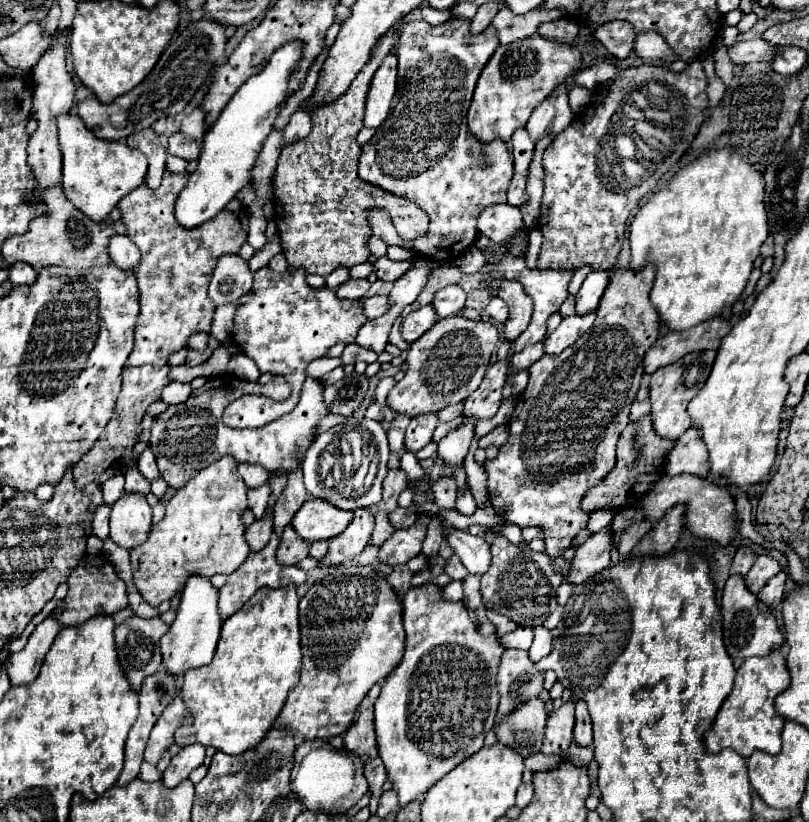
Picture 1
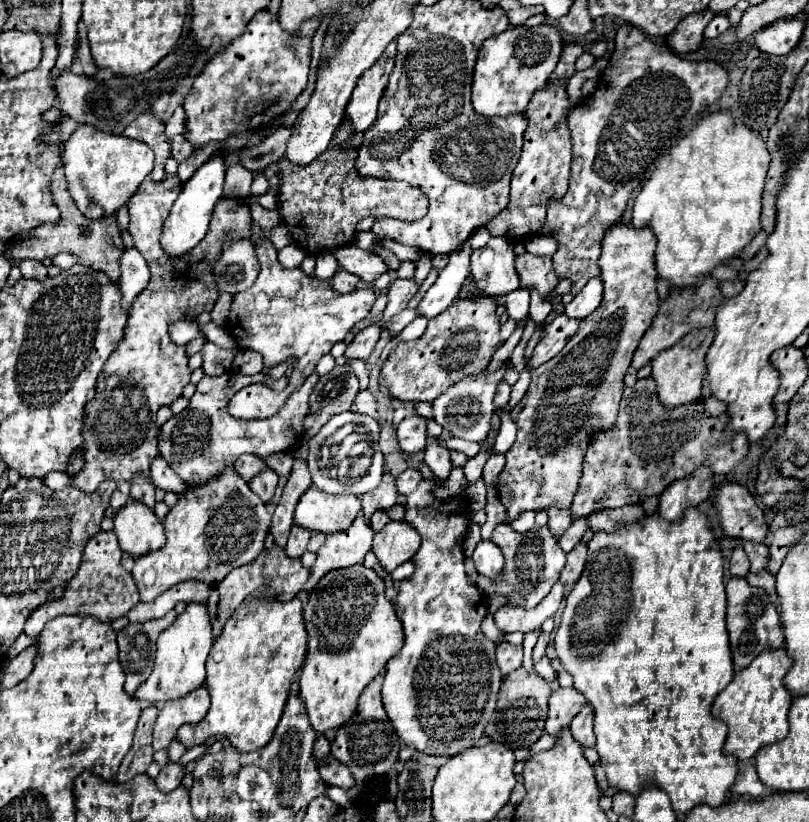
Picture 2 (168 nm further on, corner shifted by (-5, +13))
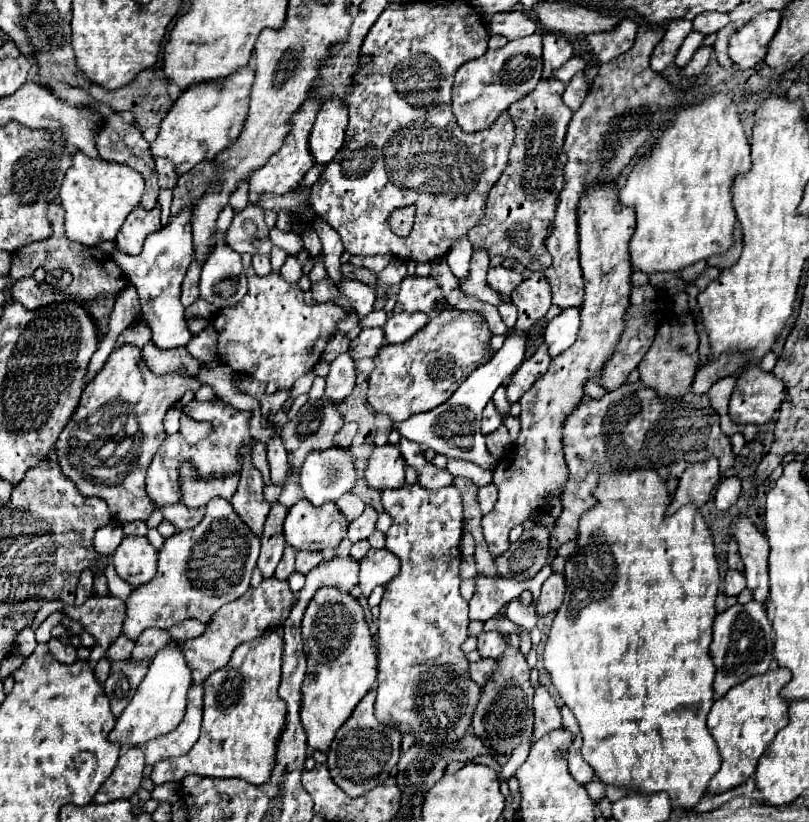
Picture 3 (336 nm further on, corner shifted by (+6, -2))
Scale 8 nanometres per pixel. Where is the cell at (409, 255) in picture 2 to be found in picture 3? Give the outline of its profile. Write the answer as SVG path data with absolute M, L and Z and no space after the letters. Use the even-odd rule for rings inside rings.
M351 256L351 264L353 266L363 266L369 268L371 272L381 272L381 268L385 268L389 264L391 256Z

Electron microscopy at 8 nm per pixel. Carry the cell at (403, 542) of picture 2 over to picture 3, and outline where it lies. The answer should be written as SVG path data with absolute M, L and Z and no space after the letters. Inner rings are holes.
M387 548L369 550L361 558L359 566L361 566L359 588L365 598L369 598L369 594L373 592L375 586L389 584L389 580L393 580L393 576L397 576L397 572L399 572L399 560Z

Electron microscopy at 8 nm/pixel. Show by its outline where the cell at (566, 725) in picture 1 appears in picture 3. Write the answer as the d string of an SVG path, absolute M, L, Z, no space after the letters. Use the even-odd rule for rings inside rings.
M539 686L535 690L535 698L533 698L533 712L535 712L535 730L533 730L533 740L543 738L545 734L549 734L551 730L559 730L561 724L561 710L557 708L555 700L551 698L551 694Z

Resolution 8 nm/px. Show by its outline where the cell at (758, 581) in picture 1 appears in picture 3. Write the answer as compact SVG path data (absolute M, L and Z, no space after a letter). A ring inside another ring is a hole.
M731 540L729 542L729 552L727 552L727 564L731 570L737 570L737 572L743 572L743 560L739 556L739 550L737 550L737 542Z

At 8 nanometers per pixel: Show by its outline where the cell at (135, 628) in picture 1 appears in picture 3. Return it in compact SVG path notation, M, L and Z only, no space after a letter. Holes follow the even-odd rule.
M115 662L111 664L111 674L105 682L105 694L109 696L111 702L111 712L115 716L121 716L125 710L125 704L133 698L133 692L137 692L141 678L145 678L147 664L145 662Z

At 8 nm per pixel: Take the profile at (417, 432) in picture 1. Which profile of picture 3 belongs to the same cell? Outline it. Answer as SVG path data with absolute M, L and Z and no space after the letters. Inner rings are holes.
M385 444L373 450L365 470L365 484L373 490L405 486L405 462L397 444Z

